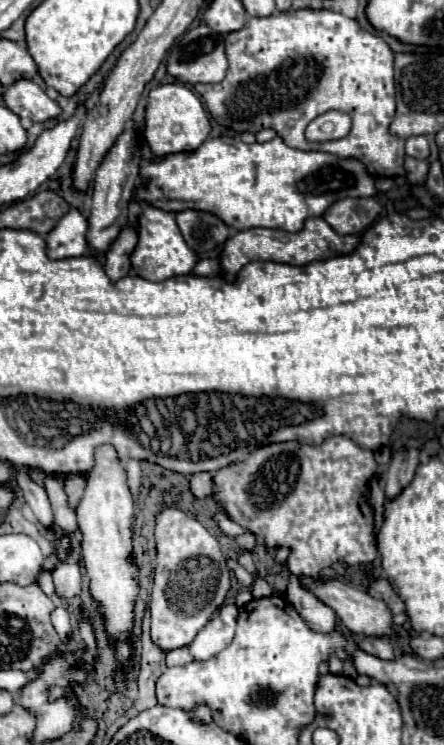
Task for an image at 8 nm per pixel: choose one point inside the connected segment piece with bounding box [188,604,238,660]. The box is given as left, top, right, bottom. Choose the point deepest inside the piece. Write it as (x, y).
(218, 633)

